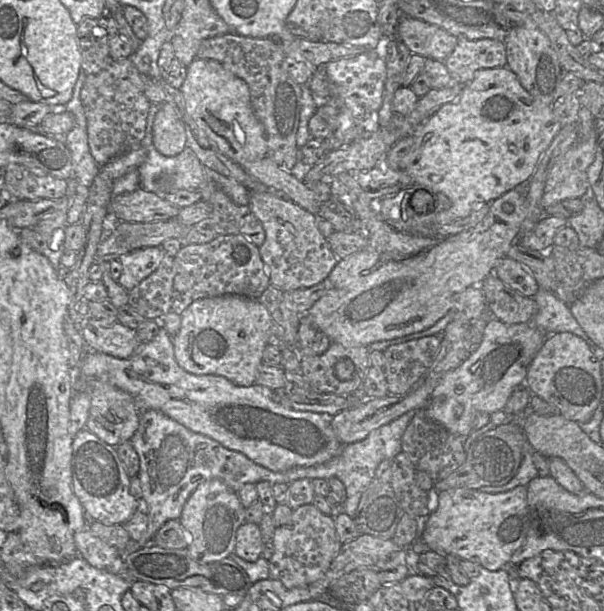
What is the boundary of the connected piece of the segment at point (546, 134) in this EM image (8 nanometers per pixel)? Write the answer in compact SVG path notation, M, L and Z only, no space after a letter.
M508 66L482 69L464 86L459 98L441 106L413 132L414 145L408 153L408 166L404 171L414 184L426 186L433 193L443 193L450 199L450 208L435 215L435 224L449 224L529 180L541 156L561 129L551 106L536 101Z

